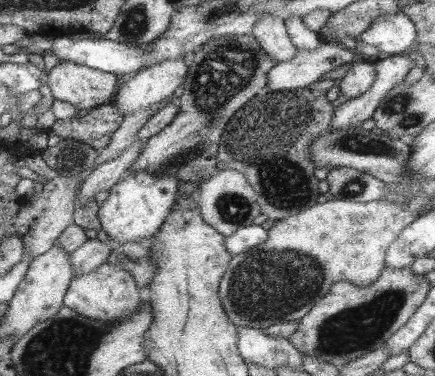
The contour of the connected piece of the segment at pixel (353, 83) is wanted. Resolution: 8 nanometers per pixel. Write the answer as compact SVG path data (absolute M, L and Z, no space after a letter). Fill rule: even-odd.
M365 58L351 63L350 69L342 76L338 86L347 99L352 99L370 89L376 77L373 60Z

